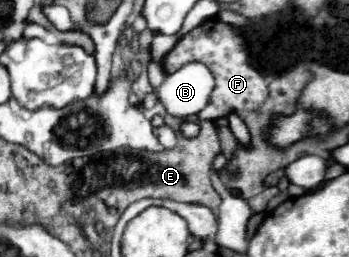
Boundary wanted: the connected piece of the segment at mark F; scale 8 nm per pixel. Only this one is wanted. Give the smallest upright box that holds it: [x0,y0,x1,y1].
[162,19,268,121]

